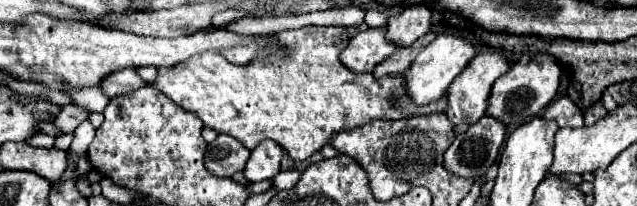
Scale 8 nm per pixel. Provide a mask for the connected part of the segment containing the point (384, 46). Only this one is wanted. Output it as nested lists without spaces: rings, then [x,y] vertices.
[[[369,28],[351,38],[349,46],[341,52],[341,60],[353,72],[373,72],[375,64],[383,62],[395,50],[397,46],[385,40],[385,28]]]

